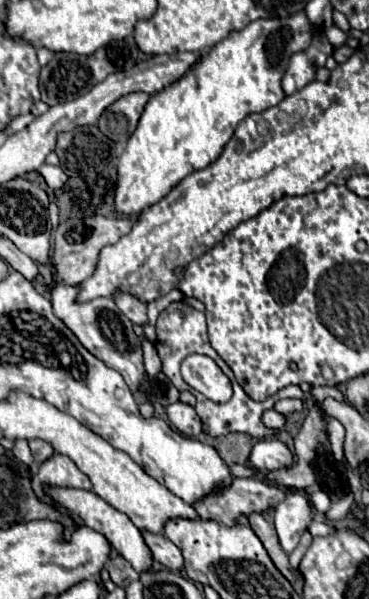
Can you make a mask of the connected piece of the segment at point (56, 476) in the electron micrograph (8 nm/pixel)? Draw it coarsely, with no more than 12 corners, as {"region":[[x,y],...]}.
{"region":[[63,454],[33,474],[31,488],[45,500],[43,484],[91,490],[91,480]]}

